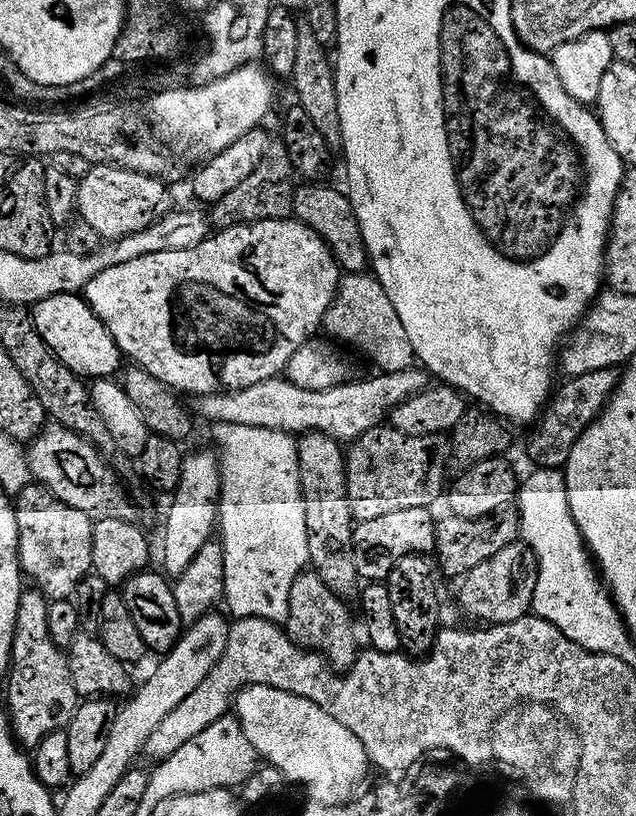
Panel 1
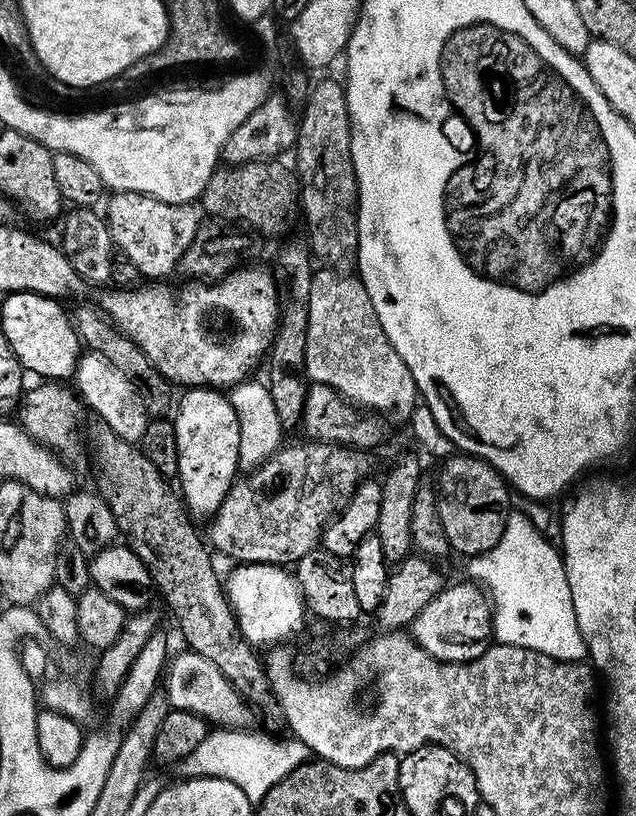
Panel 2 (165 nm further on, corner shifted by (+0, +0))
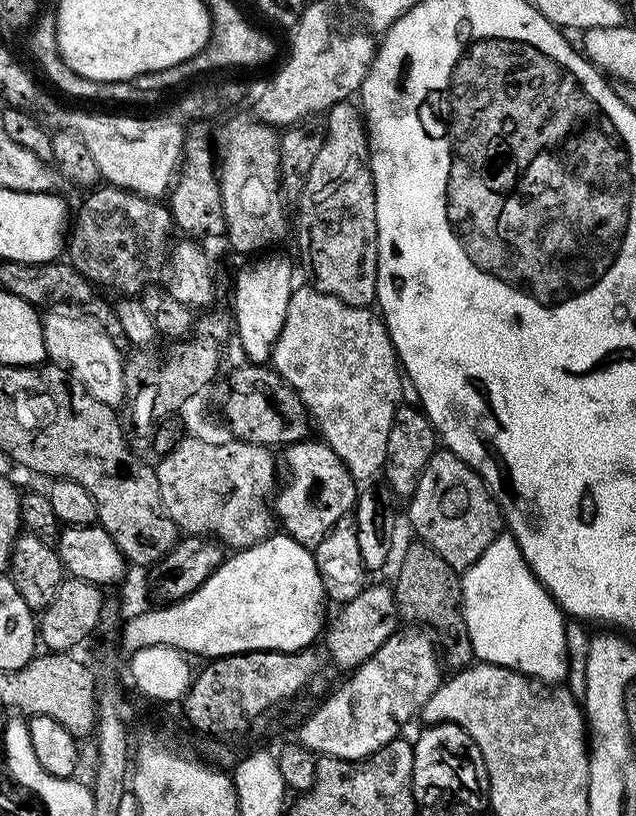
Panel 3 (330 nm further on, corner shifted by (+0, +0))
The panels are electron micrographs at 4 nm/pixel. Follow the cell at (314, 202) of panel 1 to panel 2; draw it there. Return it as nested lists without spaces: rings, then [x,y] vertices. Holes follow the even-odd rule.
[[[273,158],[217,167],[204,187],[203,211],[223,222],[245,220],[252,230],[261,228],[264,232],[276,232],[279,228],[290,227],[298,220],[301,187],[295,171],[289,165],[287,168],[284,162]]]

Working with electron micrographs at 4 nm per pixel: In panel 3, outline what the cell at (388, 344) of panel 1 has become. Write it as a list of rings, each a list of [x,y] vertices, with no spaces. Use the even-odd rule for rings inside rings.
[[[296,286],[292,291],[292,297],[287,307],[285,325],[282,326],[281,333],[278,334],[276,344],[272,348],[270,364],[271,367],[275,368],[279,376],[299,394],[301,402],[308,410],[308,415],[315,431],[316,428],[320,431],[318,433],[319,439],[323,443],[328,444],[330,450],[334,450],[334,454],[338,454],[338,458],[342,458],[342,462],[348,467],[350,474],[357,482],[364,482],[364,480],[370,479],[375,472],[377,475],[383,469],[384,459],[386,458],[386,438],[390,438],[390,430],[394,422],[396,409],[402,404],[402,393],[400,390],[402,369],[398,363],[396,348],[392,345],[392,339],[388,337],[388,329],[385,328],[383,319],[371,307],[355,308],[330,294],[320,291],[315,286],[309,286],[309,288]]]

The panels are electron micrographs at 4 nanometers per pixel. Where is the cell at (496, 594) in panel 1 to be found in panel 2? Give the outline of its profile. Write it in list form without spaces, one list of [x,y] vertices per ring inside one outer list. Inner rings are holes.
[[[470,580],[452,583],[412,619],[410,635],[426,654],[449,664],[463,664],[481,657],[490,646],[492,635],[492,606],[481,587]]]

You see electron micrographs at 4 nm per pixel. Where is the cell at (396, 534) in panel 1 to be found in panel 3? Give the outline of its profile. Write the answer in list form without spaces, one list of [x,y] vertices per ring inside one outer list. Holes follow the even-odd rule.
[[[319,439],[300,440],[287,445],[283,452],[282,464],[288,467],[288,477],[285,480],[283,477],[275,493],[274,516],[285,533],[302,546],[314,550],[324,535],[336,525],[338,518],[349,515],[355,509],[358,482],[342,458],[338,458],[338,454],[334,454],[334,450]]]

